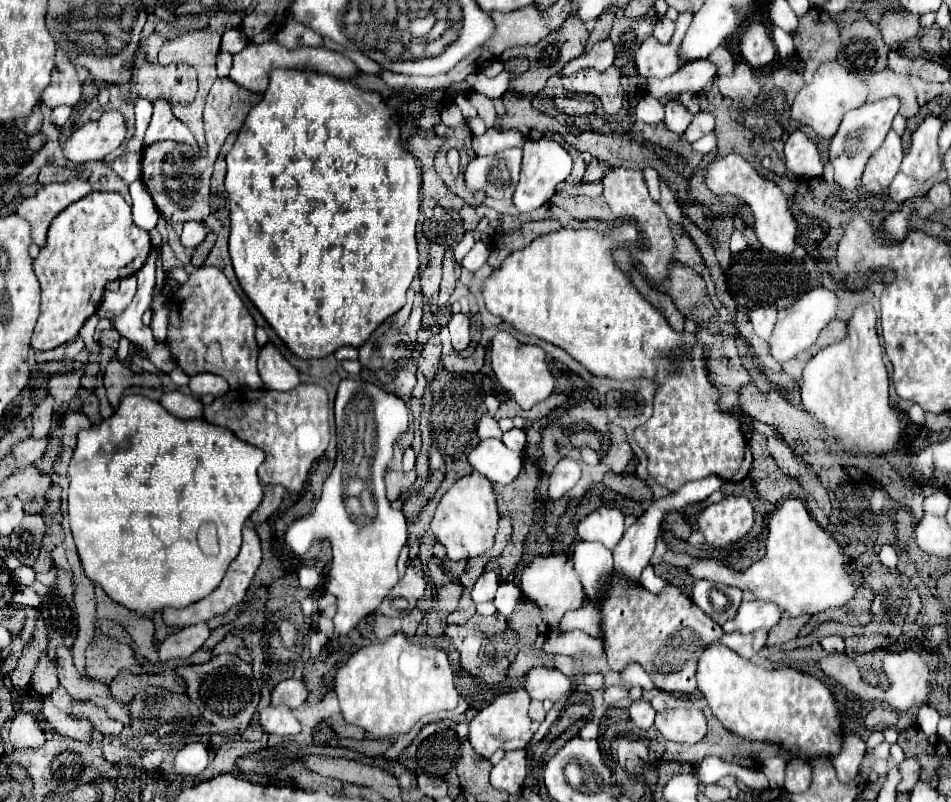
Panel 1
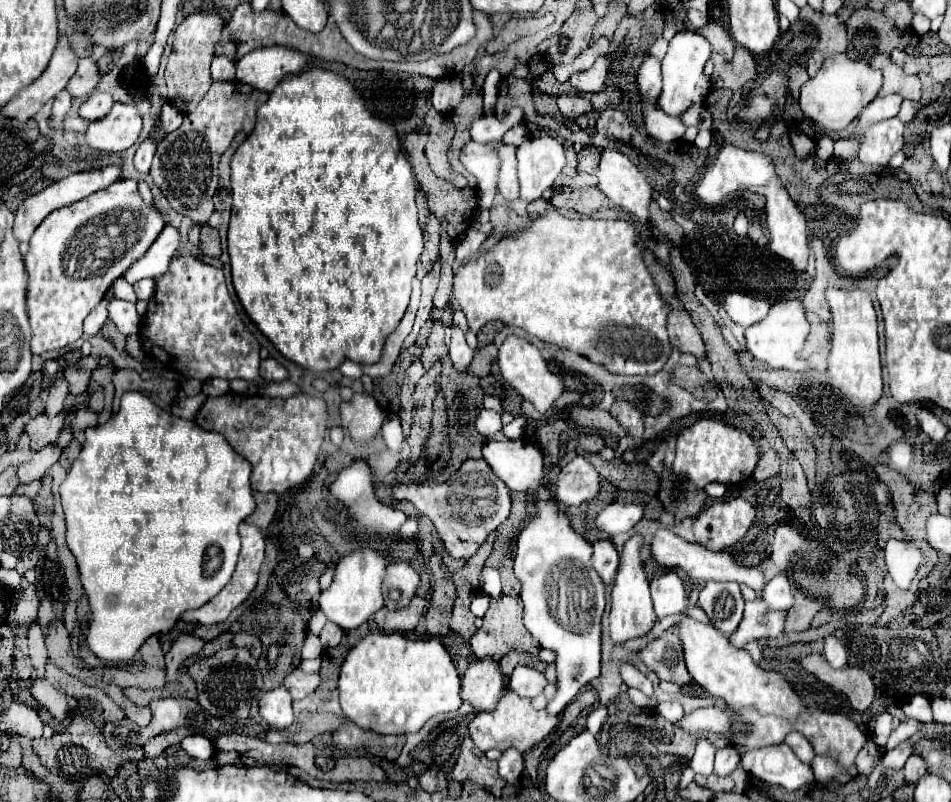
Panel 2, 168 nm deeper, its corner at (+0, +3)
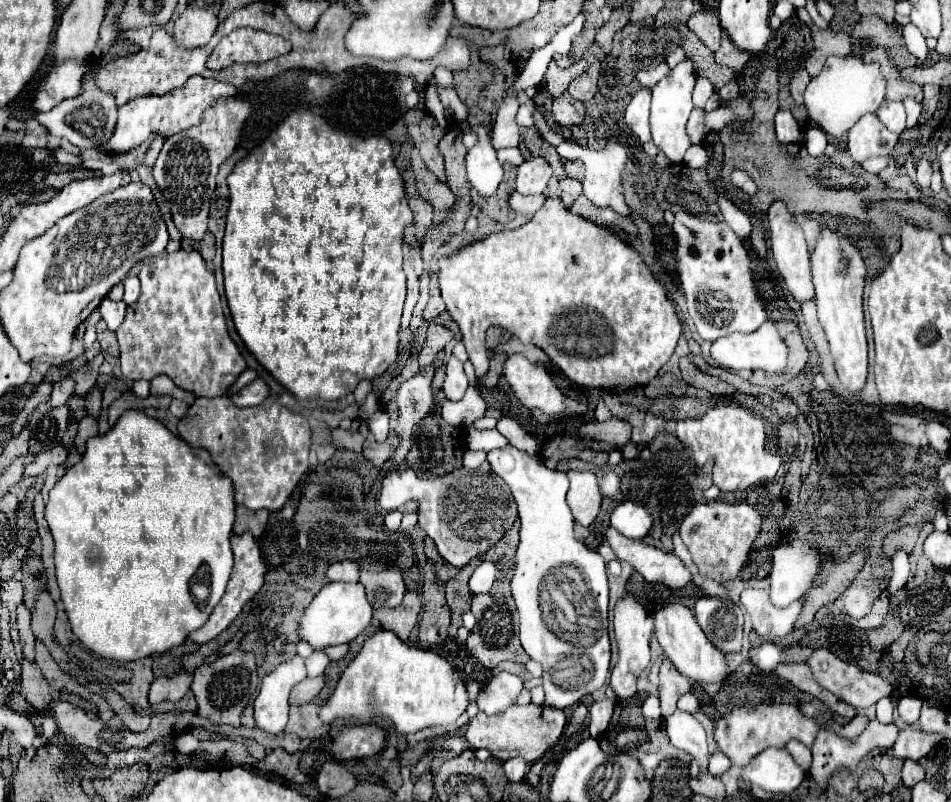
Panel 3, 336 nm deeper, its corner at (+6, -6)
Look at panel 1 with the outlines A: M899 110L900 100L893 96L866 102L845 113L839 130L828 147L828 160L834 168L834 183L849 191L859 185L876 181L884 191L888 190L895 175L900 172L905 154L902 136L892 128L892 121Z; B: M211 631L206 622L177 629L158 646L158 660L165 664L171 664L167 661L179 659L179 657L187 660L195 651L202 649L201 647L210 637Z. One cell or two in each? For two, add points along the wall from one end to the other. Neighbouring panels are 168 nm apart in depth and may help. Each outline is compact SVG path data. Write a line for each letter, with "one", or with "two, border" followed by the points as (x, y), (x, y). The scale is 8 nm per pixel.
A: two, border (891, 127), (882, 142), (868, 157), (861, 175), (862, 183)
B: one

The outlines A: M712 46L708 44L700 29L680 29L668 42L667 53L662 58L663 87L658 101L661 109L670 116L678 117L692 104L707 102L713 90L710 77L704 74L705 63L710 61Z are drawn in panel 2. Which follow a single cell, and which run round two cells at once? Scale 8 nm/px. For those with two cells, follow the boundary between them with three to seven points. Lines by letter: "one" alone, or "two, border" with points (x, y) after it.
A: one

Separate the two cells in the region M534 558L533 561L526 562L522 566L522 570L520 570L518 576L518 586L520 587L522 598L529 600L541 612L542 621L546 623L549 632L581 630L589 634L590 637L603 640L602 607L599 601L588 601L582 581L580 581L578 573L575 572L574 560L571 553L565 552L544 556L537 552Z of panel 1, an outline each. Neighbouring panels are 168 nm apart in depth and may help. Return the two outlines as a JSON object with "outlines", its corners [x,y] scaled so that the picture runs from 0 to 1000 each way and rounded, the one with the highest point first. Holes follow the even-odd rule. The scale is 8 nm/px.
{"outlines":[[[[563,690],[560,700],[553,701],[545,718],[545,731],[551,748],[556,748],[569,763],[570,774],[574,777],[577,788],[590,787],[590,774],[594,766],[607,761],[617,752],[618,746],[612,724],[605,713],[600,690],[576,691]]],[[[617,749],[609,759],[596,763],[590,778],[591,788],[611,786],[626,797],[635,796],[633,757],[630,749]]]]}

